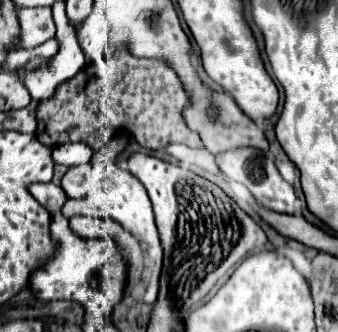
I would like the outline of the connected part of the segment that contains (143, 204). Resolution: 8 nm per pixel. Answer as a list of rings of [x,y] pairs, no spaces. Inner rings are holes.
[[[114,166],[110,172],[106,172],[102,182],[96,182],[92,186],[90,194],[84,200],[68,200],[64,204],[64,208],[62,208],[62,212],[68,218],[72,218],[76,214],[94,216],[94,218],[110,216],[116,222],[120,222],[130,234],[134,234],[140,242],[150,244],[148,254],[152,256],[156,266],[152,268],[152,274],[148,278],[148,286],[146,286],[146,292],[142,296],[142,302],[146,302],[146,304],[154,304],[156,302],[156,298],[158,298],[158,278],[160,278],[160,262],[162,262],[162,244],[160,244],[160,236],[158,236],[158,228],[156,228],[156,222],[154,222],[154,212],[152,212],[152,204],[150,204],[150,198],[146,194],[146,188],[142,186],[142,182],[134,174]]]

